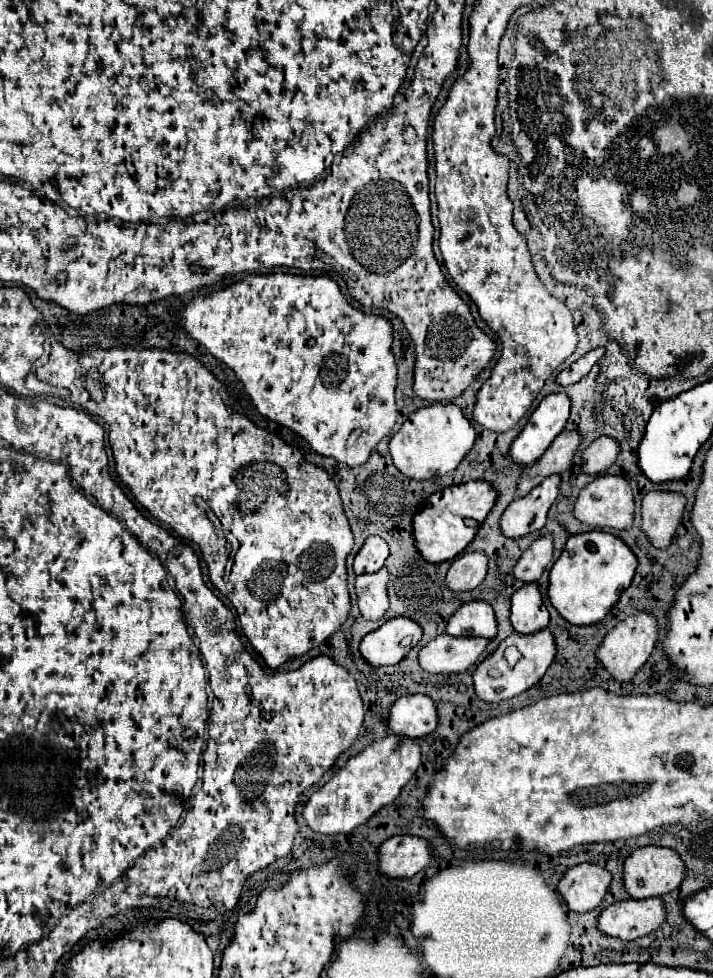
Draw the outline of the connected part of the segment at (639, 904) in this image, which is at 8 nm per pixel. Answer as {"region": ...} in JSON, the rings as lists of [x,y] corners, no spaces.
{"region":[[[624,899],[600,911],[598,931],[610,937],[632,941],[656,931],[666,917],[662,899]]]}

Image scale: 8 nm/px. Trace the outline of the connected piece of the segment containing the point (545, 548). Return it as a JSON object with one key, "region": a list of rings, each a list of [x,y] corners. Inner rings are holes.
{"region":[[[544,535],[540,539],[536,539],[518,559],[518,563],[514,565],[512,573],[516,579],[520,579],[522,583],[534,583],[540,579],[540,575],[544,573],[544,569],[552,563],[552,551],[554,551],[554,543],[550,535]]]}

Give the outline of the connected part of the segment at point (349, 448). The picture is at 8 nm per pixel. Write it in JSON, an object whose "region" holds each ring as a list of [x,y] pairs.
{"region":[[[290,273],[248,275],[244,281],[224,287],[224,291],[194,299],[180,315],[180,323],[236,373],[264,417],[302,435],[318,455],[358,467],[368,461],[370,451],[396,423],[396,361],[390,351],[392,325],[386,317],[354,309],[330,277]]]}

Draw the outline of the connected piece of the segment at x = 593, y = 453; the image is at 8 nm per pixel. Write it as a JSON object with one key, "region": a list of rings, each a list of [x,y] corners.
{"region":[[[598,437],[582,451],[582,473],[602,475],[618,455],[618,443],[612,437]]]}

